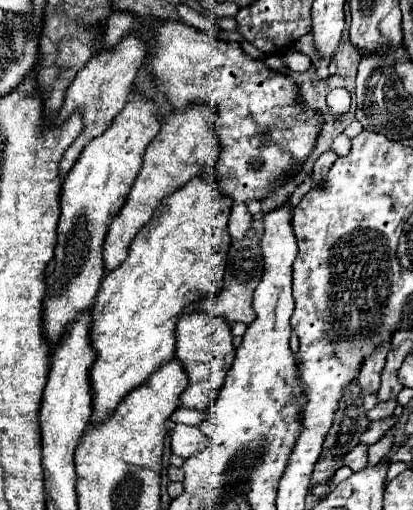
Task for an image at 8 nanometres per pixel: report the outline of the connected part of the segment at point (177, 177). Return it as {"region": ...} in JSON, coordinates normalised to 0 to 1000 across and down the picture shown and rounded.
{"region":[[[450,210],[446,218],[416,222],[412,233],[387,249],[387,261],[354,288],[344,331],[320,363],[320,375],[300,406],[276,425],[257,457],[257,469],[252,469],[252,527],[257,531],[281,527],[305,508],[315,473],[368,429],[368,418],[378,414],[378,406],[402,382],[421,378],[431,367],[450,363],[465,347],[508,331],[523,320],[533,288],[528,288],[528,269],[513,253],[518,233],[523,233],[523,214],[513,210]]]}

